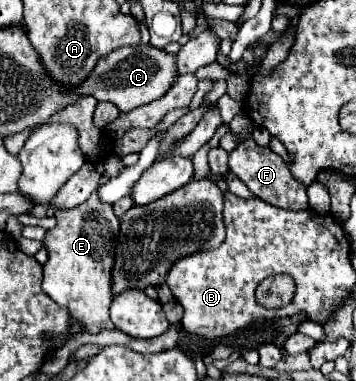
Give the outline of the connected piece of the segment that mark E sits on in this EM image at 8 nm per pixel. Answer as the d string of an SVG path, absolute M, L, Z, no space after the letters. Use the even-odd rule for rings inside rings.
M97 194L77 208L55 212L57 226L47 232L49 260L43 266L43 292L59 306L67 308L73 322L81 324L83 332L99 334L113 330L109 306L113 300L113 264L119 236L119 220L111 204L101 204Z

